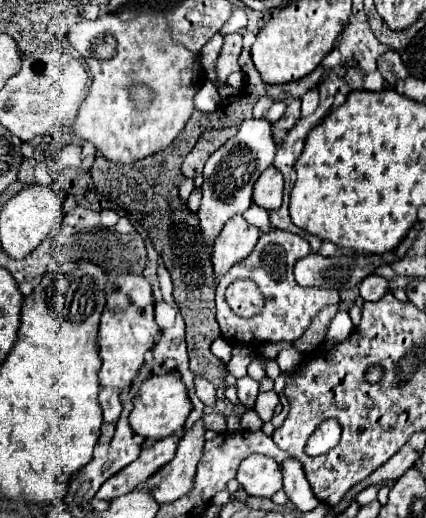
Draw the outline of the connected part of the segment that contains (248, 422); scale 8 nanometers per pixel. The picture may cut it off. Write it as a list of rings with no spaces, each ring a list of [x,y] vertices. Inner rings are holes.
[[[248,410],[242,414],[243,430],[259,430],[263,425],[263,421],[254,410]]]

